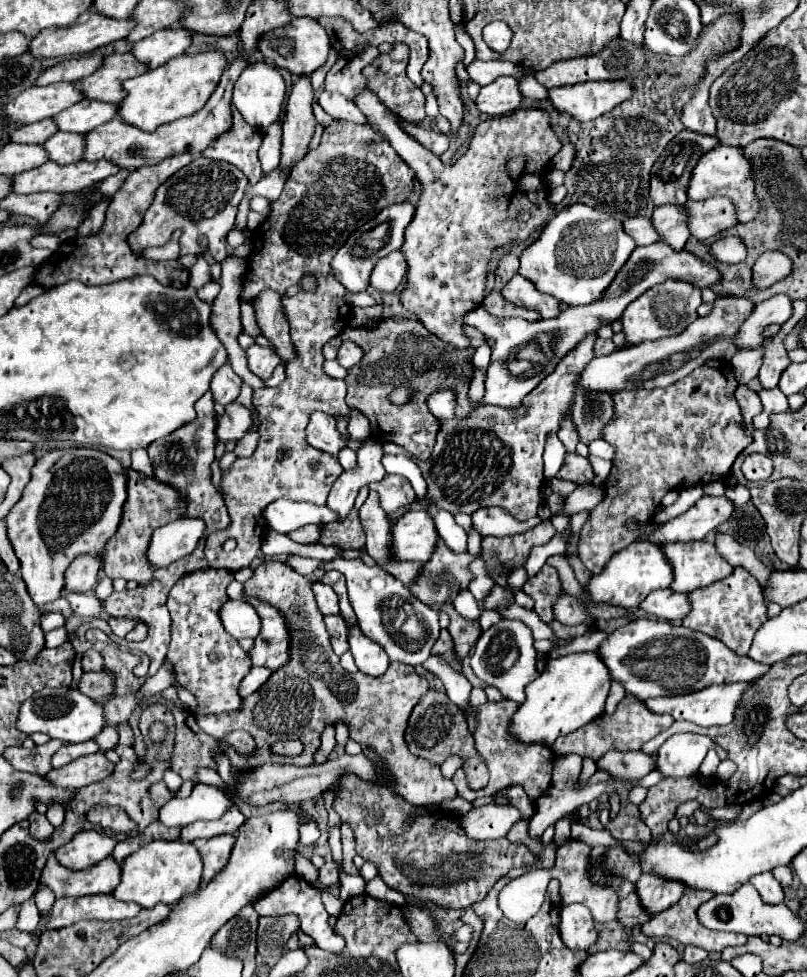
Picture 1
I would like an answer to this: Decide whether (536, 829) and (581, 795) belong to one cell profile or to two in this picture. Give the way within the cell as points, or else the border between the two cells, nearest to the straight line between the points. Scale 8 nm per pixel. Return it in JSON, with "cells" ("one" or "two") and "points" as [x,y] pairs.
{"cells":"one","points":[[556,809]]}

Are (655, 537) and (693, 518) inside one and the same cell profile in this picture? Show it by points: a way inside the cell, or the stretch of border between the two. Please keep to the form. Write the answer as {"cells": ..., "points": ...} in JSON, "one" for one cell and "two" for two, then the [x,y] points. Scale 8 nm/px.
{"cells":"one","points":[[673,530]]}

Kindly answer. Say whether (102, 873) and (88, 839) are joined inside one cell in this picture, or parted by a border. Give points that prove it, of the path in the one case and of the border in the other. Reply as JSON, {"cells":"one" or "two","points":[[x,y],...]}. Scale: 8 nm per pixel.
{"cells":"two","points":[[54,853],[54,857],[61,866],[74,871],[92,868],[111,855]]}

